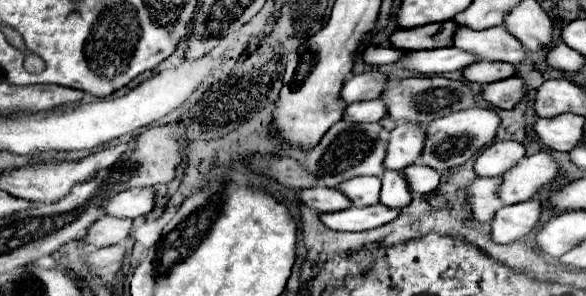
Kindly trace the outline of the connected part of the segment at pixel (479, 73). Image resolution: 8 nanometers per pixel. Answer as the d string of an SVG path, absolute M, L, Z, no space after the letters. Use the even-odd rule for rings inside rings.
M480 60L476 64L472 64L472 68L466 68L462 72L466 76L466 80L470 82L478 82L478 84L492 84L496 80L506 80L510 76L518 74L518 68L514 64L506 64L506 62L488 62L488 60Z

